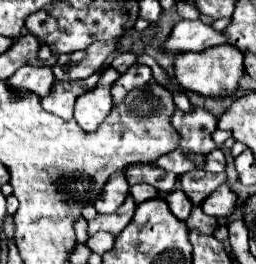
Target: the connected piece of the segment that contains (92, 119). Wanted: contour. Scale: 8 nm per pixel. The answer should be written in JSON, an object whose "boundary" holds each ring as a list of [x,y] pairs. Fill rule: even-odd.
{"boundary":[[[108,68],[100,76],[94,90],[78,96],[76,106],[74,106],[74,118],[84,132],[94,132],[94,128],[98,128],[104,122],[104,118],[110,114],[112,110],[110,88],[118,76],[120,74],[114,68]]]}

